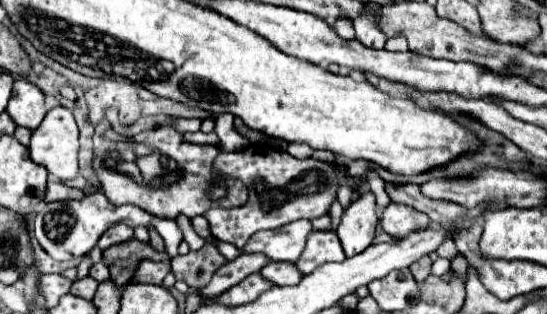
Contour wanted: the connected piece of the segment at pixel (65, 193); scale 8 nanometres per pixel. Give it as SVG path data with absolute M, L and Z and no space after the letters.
M48 181L46 201L66 201L66 199L82 199L86 193L82 189L68 187L62 181Z

